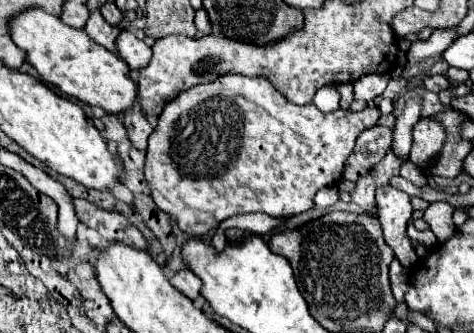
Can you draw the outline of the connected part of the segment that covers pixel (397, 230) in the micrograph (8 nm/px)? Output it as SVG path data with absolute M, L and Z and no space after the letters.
M392 185L376 189L376 219L382 225L384 241L394 249L396 259L406 269L418 261L412 241L406 235L406 227L412 213L414 209L406 193L394 189Z

